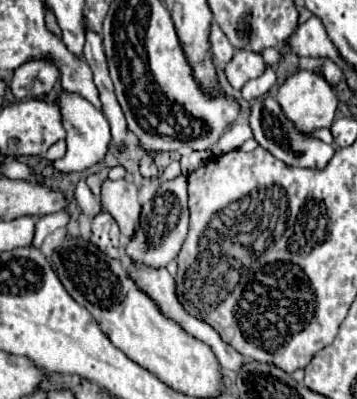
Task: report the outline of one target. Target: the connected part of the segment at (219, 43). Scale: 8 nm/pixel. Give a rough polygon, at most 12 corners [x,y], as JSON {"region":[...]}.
{"region":[[217,23],[211,25],[211,51],[219,67],[231,61],[235,47]]}

